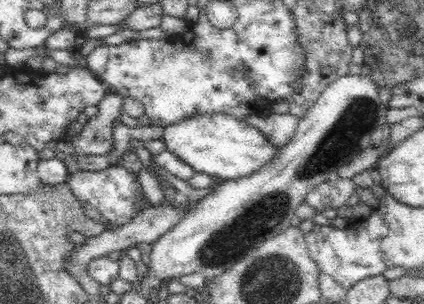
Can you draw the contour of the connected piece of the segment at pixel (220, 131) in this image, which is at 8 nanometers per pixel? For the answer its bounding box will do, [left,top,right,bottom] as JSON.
[162,114,280,181]

